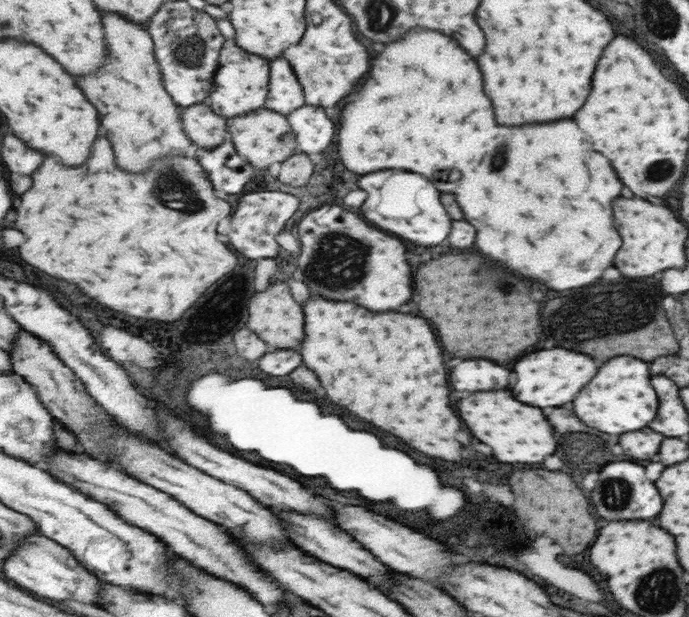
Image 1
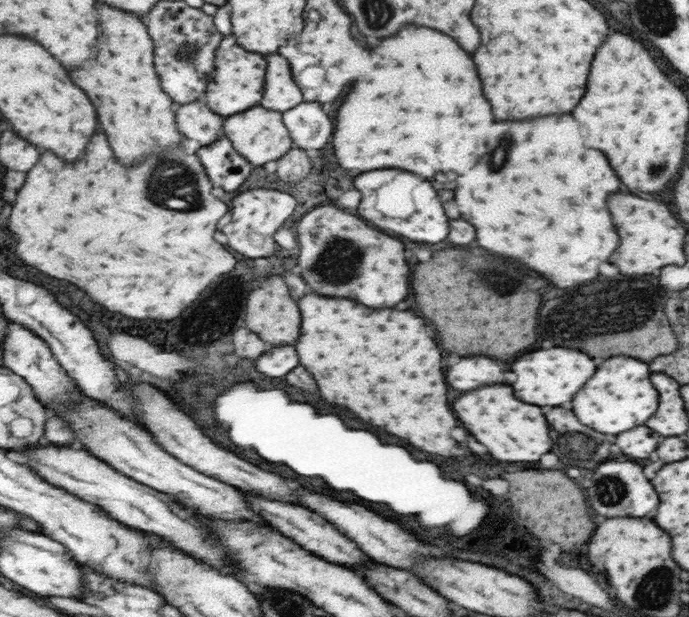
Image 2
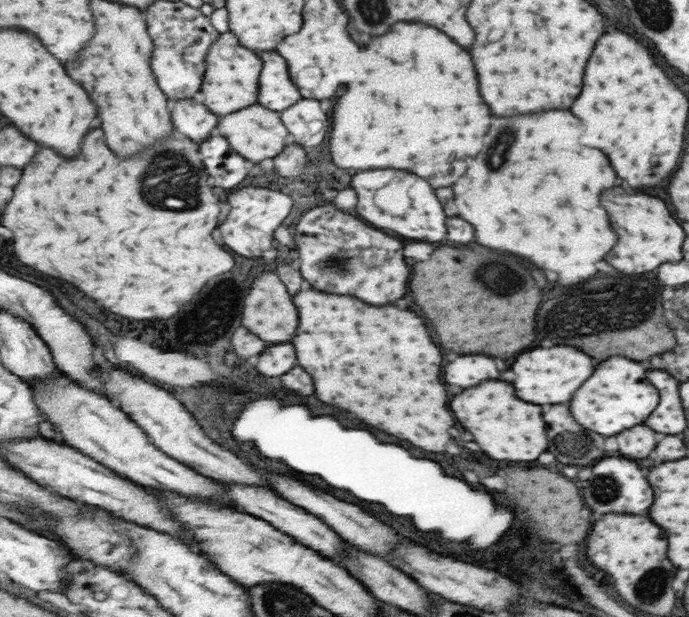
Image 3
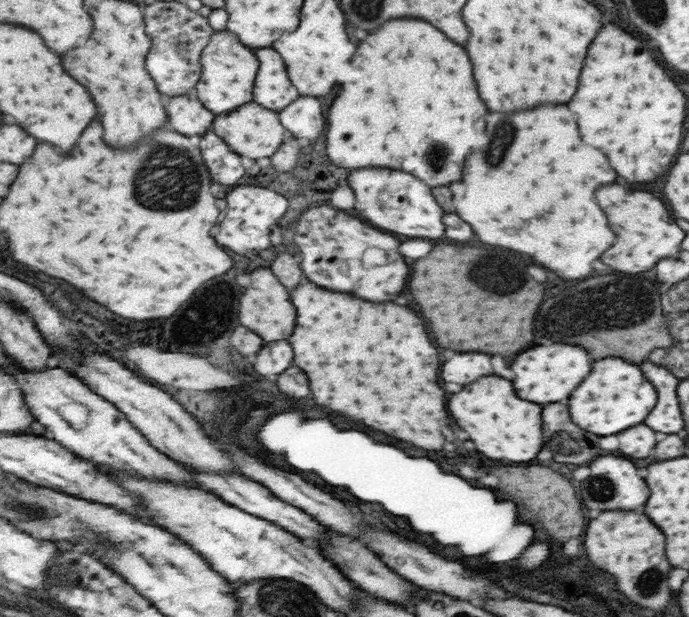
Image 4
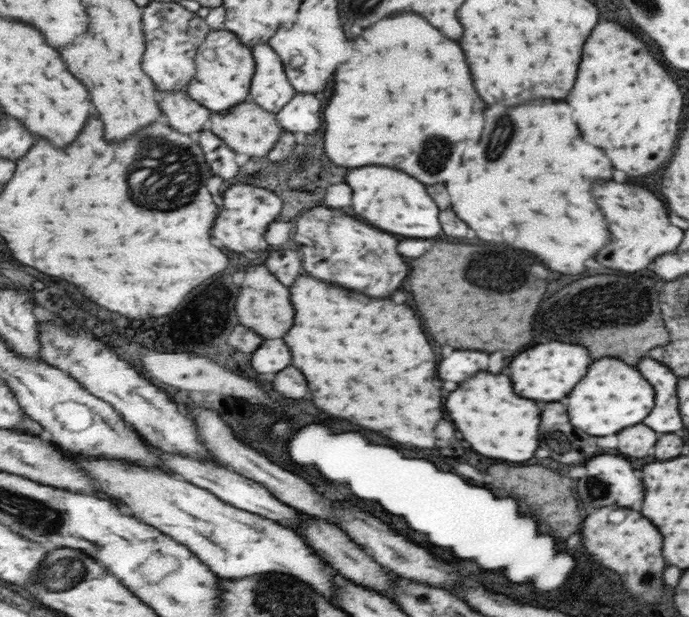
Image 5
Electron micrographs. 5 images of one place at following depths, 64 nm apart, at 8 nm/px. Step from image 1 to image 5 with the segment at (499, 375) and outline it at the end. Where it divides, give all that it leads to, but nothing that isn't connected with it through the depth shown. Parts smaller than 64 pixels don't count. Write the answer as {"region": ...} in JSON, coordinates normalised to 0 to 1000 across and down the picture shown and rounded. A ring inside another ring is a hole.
{"region":[[[657,567],[649,580],[637,583],[637,609],[652,619],[672,619],[695,600],[707,600],[707,574],[684,567]]]}

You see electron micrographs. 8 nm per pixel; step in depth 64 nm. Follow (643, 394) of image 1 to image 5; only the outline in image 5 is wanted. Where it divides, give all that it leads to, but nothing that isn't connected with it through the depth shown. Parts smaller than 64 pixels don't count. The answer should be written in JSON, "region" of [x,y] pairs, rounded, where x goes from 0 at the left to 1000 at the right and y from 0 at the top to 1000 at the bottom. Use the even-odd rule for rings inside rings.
{"region":[[[869,580],[858,590],[858,603],[835,622],[835,635],[823,642],[823,677],[832,694],[849,697],[855,707],[893,703],[901,694],[930,684],[948,658],[948,632],[927,603],[901,583]]]}

